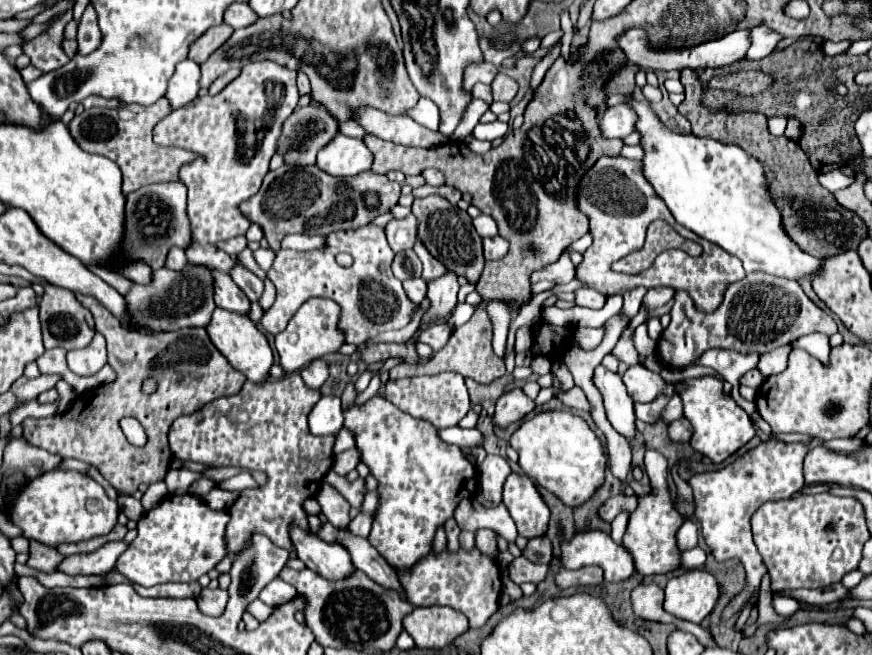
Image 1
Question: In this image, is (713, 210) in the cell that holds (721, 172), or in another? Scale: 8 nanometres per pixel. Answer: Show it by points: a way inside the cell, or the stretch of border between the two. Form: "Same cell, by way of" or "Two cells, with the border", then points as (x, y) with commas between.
Same cell, by way of (706, 197)

